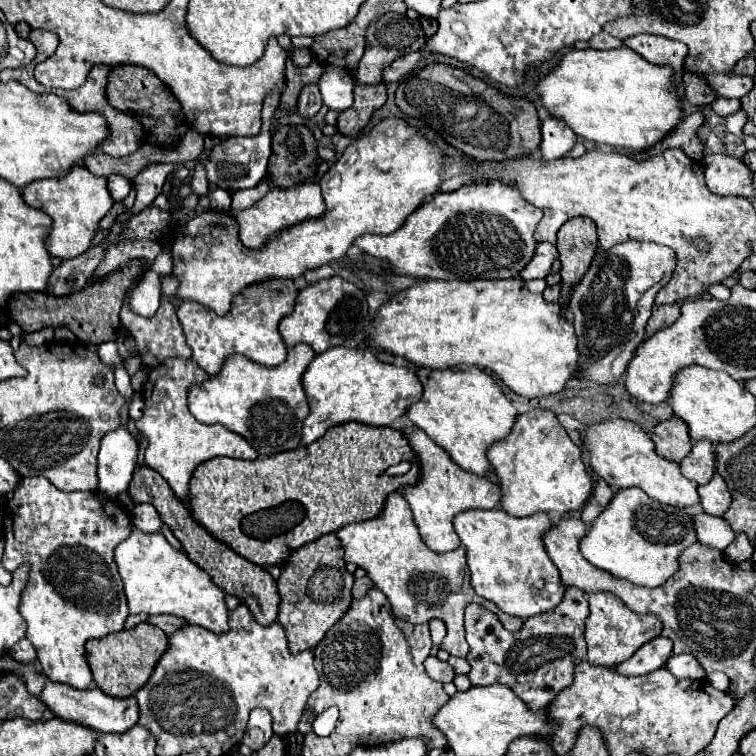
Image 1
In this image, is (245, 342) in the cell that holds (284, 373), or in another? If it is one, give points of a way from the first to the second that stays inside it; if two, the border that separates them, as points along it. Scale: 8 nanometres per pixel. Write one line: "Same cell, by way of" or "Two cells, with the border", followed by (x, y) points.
Two cells, with the border (209, 376), (218, 374), (223, 362), (233, 354), (242, 354), (245, 358), (263, 366), (279, 366), (287, 357), (288, 347)

